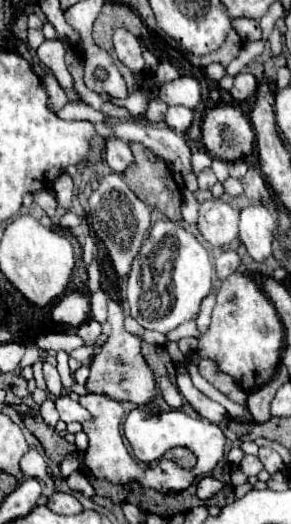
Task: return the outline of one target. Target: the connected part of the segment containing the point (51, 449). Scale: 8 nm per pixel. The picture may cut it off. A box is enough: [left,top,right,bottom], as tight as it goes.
[21,414,77,464]

